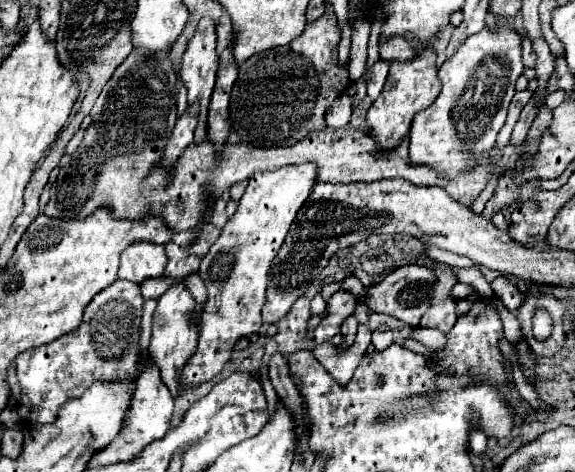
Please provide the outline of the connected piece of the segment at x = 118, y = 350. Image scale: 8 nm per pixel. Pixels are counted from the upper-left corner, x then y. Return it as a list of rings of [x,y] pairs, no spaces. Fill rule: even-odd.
[[[116,280],[106,290],[96,294],[90,306],[86,306],[86,314],[78,330],[18,354],[16,376],[22,388],[18,412],[24,424],[36,426],[54,422],[58,406],[70,398],[78,398],[78,394],[82,394],[82,390],[86,390],[86,386],[98,378],[130,378],[130,374],[134,374],[140,352],[138,340],[142,302],[144,298],[140,294],[140,286],[134,286],[134,282]],[[126,354],[130,356],[124,358]]]

